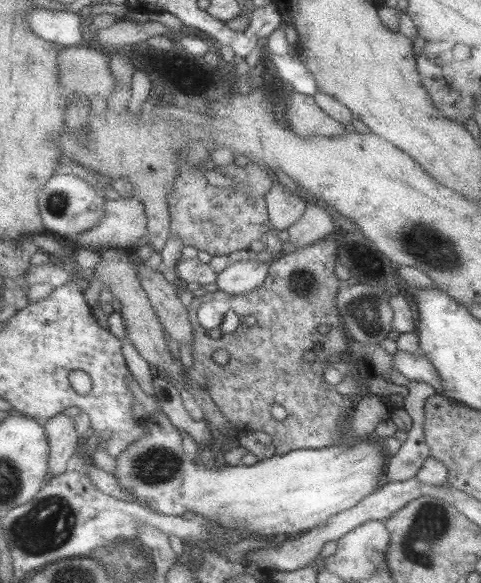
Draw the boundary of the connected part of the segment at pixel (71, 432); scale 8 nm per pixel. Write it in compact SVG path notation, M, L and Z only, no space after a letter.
M61 412L44 421L50 445L49 469L52 478L59 477L67 471L67 461L76 453L79 436L74 426L74 419Z

